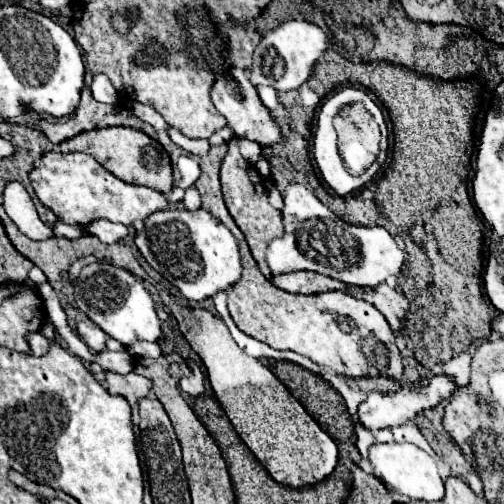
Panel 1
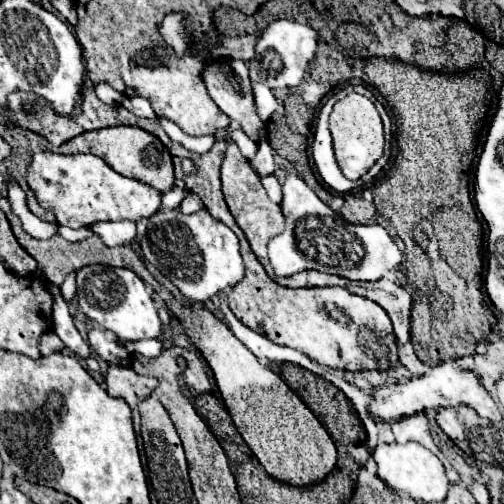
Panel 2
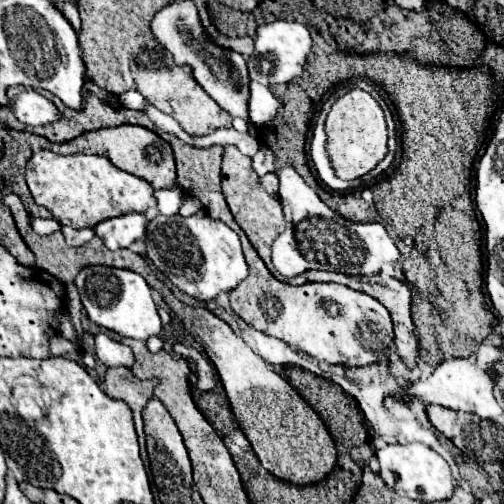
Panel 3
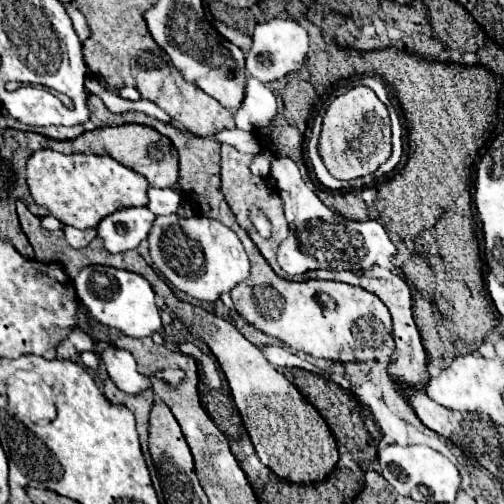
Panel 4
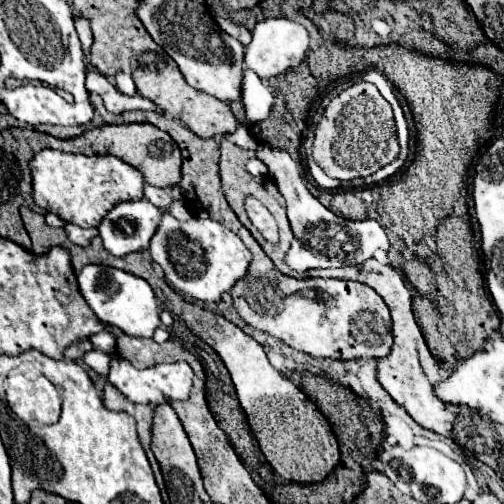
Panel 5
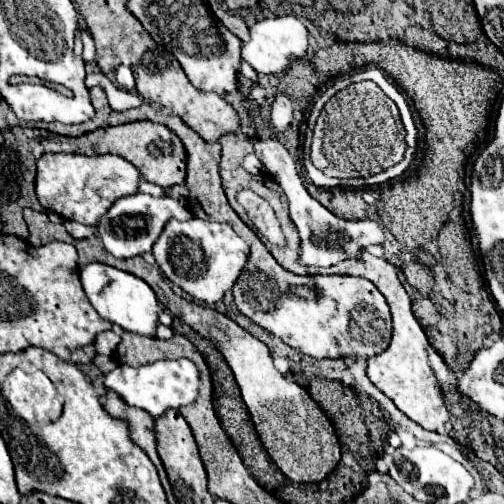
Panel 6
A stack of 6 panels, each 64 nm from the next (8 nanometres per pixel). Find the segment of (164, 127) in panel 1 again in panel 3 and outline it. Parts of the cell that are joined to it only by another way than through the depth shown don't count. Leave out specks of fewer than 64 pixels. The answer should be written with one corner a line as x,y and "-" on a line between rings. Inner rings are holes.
128,90
128,92
120,94
120,104
126,106
126,108
130,108
130,110
142,110
142,112
148,106
148,102
144,100
144,96
140,92
134,92
134,90

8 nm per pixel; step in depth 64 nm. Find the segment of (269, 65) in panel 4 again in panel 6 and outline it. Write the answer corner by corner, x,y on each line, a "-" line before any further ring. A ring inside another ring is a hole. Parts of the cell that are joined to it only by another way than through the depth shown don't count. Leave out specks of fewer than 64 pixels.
278,16
256,22
250,28
250,40
242,44
242,60
246,60
258,74
284,72
292,60
298,60
308,50
308,30
296,16

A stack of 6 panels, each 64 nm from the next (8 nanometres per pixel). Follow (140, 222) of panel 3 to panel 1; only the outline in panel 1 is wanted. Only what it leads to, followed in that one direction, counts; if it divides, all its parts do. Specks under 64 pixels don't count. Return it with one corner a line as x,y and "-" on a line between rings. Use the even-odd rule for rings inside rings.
94,220
92,224
86,226
86,232
94,234
106,244
112,244
112,242
120,242
128,234
128,228
124,224
116,224
110,220

